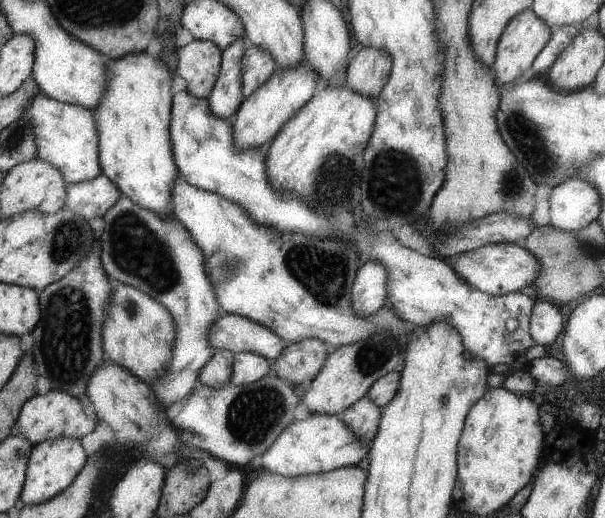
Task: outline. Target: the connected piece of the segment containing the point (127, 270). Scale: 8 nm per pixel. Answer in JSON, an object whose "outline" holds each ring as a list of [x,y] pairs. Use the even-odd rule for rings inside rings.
{"outline":[[[125,195],[114,204],[103,216],[106,226],[100,234],[100,262],[103,262],[104,270],[112,280],[118,280],[142,290],[144,294],[150,295],[158,303],[162,303],[171,312],[176,326],[176,346],[172,346],[172,358],[168,366],[164,368],[162,376],[152,382],[152,392],[158,398],[158,404],[168,410],[175,402],[182,400],[190,394],[200,378],[200,370],[204,364],[214,356],[216,349],[208,344],[208,332],[210,326],[220,318],[224,311],[220,310],[216,290],[204,270],[204,254],[192,240],[192,234],[178,222],[174,216],[160,216],[148,208],[138,206],[132,199]]]}

